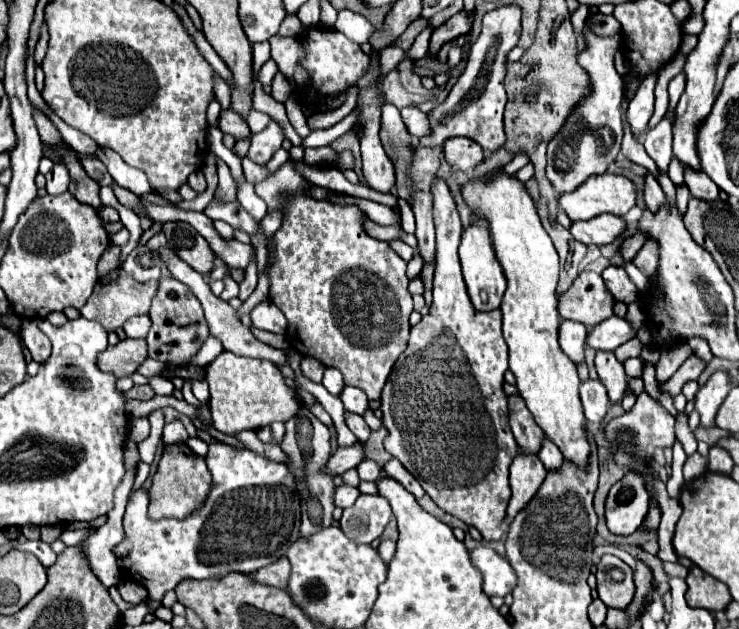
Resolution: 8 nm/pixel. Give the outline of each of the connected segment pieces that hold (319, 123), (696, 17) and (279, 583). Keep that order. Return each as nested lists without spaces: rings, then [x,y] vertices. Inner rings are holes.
[[[355,86],[349,88],[349,96],[347,96],[347,102],[337,108],[337,110],[331,110],[331,112],[315,112],[313,116],[307,118],[309,122],[309,128],[311,130],[319,130],[319,128],[329,128],[333,124],[337,124],[339,120],[343,120],[355,106],[355,100],[357,100],[357,92],[355,92]]]
[[[693,14],[693,16],[689,16],[689,20],[683,24],[683,28],[685,28],[687,34],[699,34],[699,32],[703,30],[703,26],[705,26],[703,14]]]
[[[283,558],[283,560],[279,560],[279,564],[271,564],[267,568],[261,568],[259,572],[253,572],[251,580],[259,582],[259,584],[267,584],[267,586],[287,590],[289,574],[291,574],[291,564],[287,558]]]

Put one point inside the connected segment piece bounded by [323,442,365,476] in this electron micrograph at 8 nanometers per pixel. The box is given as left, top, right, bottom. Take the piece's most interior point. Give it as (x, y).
(344, 459)

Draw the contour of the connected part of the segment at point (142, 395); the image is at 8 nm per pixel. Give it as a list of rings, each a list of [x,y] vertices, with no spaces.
[[[133,386],[131,390],[127,390],[124,393],[123,398],[129,400],[129,398],[137,398],[137,400],[151,400],[155,396],[153,388],[151,386]]]

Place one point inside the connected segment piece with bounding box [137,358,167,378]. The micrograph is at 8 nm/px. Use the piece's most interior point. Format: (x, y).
(149, 367)

